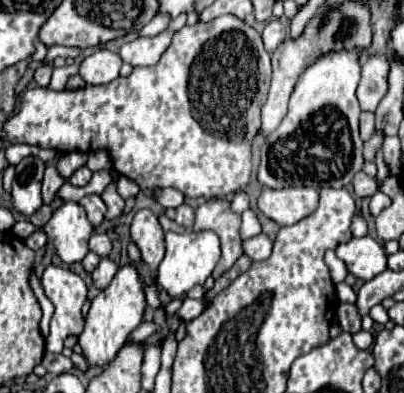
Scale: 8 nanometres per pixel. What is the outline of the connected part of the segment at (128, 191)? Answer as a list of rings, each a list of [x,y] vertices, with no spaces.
[[[122,175],[116,180],[116,186],[119,195],[124,200],[127,200],[130,197],[135,197],[140,191],[140,187],[136,182]]]

